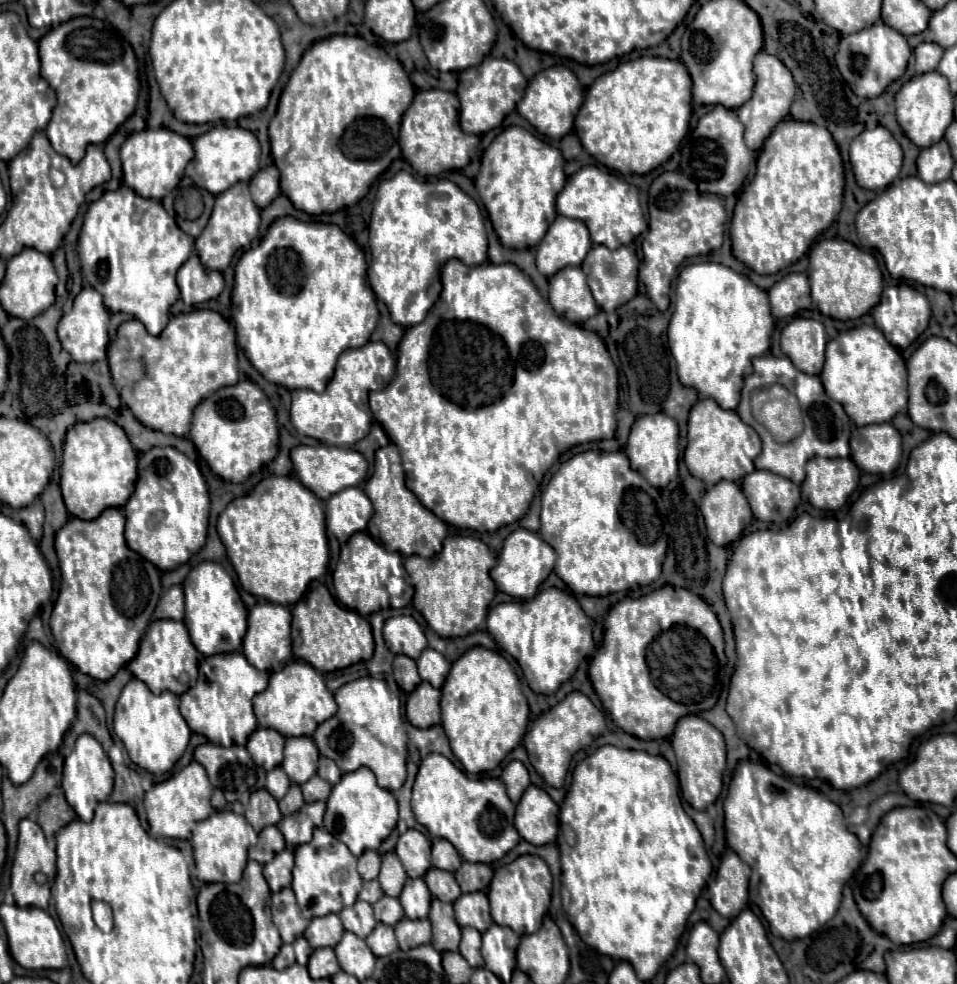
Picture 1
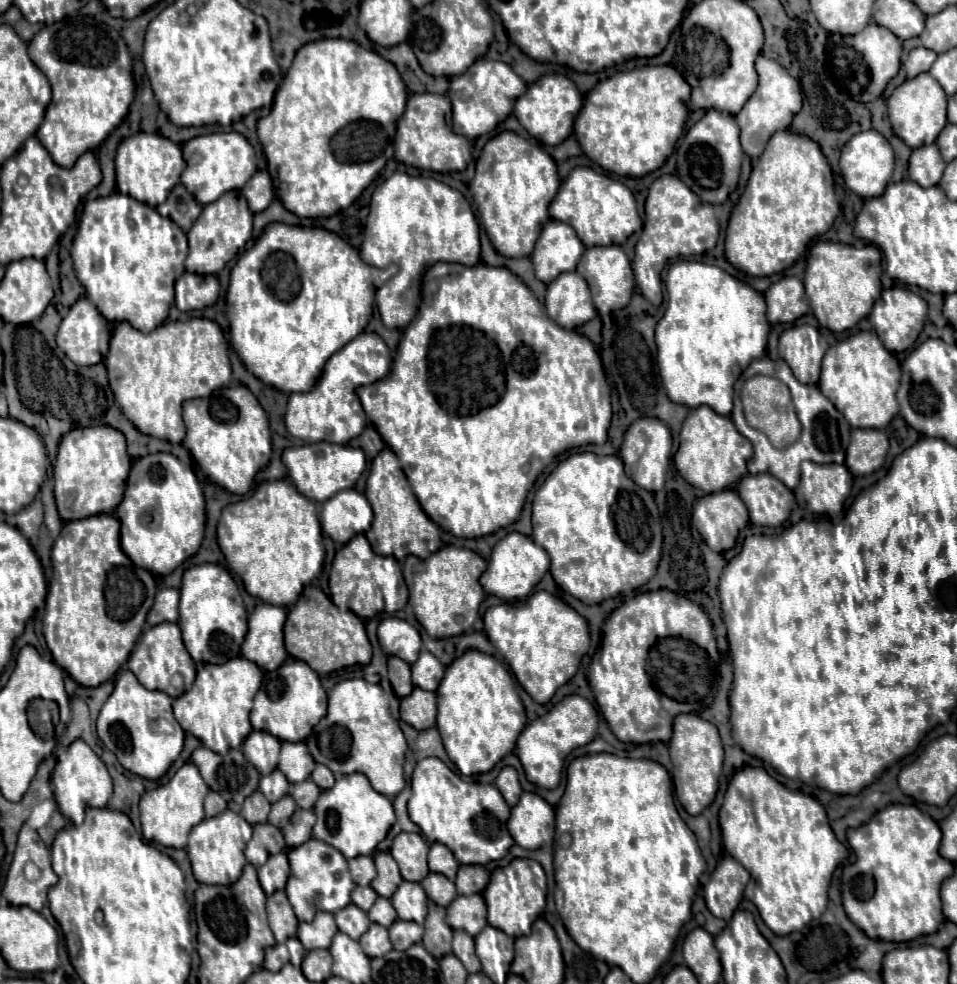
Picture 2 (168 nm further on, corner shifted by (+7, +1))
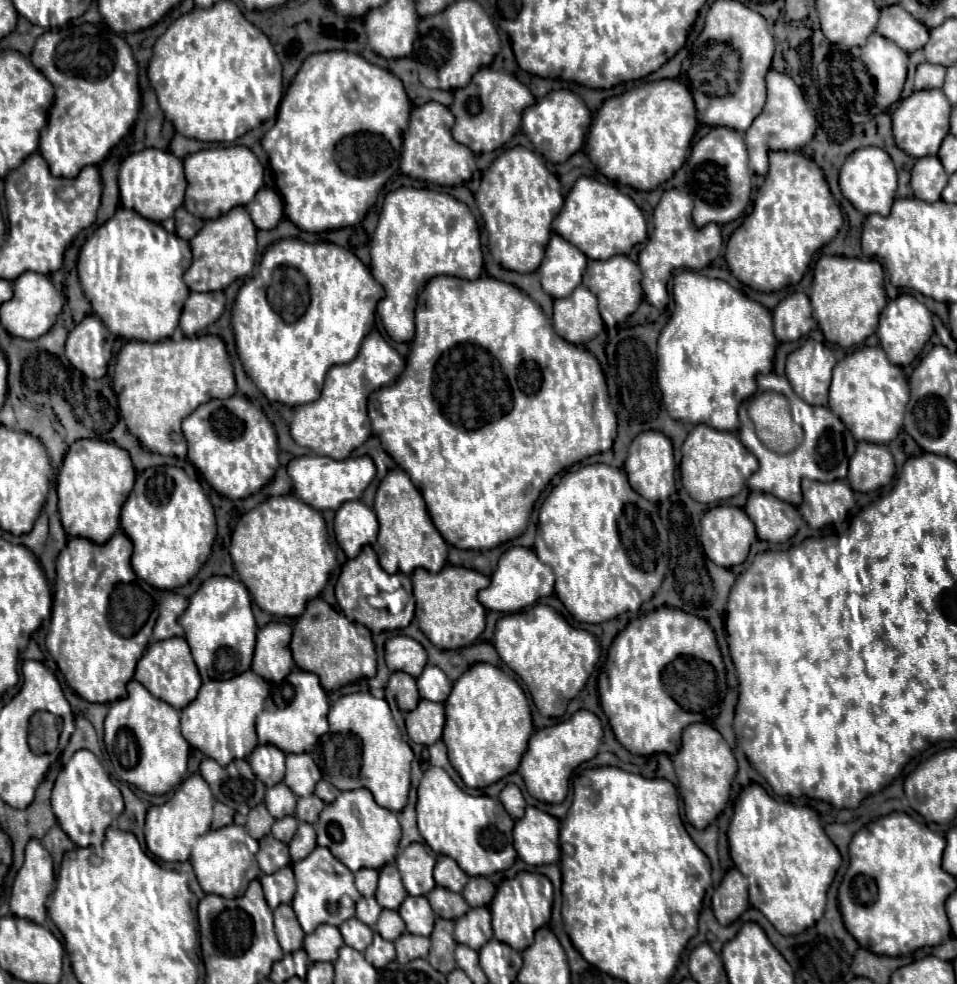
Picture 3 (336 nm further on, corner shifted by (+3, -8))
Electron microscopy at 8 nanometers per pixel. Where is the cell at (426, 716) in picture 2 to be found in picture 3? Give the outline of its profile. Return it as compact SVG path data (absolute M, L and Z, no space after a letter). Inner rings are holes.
M420 701L418 707L406 715L408 737L420 745L434 745L442 737L444 723L444 705L434 701Z

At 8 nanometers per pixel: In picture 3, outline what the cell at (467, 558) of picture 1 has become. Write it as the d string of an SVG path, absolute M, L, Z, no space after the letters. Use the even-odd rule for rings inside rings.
M446 565L438 573L416 569L412 573L412 585L420 629L438 649L460 649L472 645L482 635L486 609L478 601L478 591L490 585L490 579L486 575L454 565Z

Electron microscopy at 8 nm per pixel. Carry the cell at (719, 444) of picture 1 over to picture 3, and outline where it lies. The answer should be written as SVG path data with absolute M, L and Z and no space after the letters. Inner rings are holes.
M696 425L682 445L680 477L688 495L698 503L714 503L730 499L742 491L748 477L758 469L752 453L740 443L738 435L710 429L708 425Z

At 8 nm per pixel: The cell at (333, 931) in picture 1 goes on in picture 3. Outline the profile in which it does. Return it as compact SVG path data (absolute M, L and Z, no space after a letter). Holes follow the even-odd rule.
M320 925L314 933L306 935L304 949L310 961L336 961L338 949L344 945L344 939L334 925Z

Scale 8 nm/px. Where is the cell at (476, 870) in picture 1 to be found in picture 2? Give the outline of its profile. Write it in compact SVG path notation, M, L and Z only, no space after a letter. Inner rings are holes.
M460 866L456 874L456 888L458 894L478 894L488 884L488 872L484 866Z

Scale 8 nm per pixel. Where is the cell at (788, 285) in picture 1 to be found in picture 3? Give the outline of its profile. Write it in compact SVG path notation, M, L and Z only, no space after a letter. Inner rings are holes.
M792 293L780 301L780 305L772 311L774 313L774 333L776 339L798 341L800 337L808 335L816 329L816 321L812 319L810 299L804 293Z

